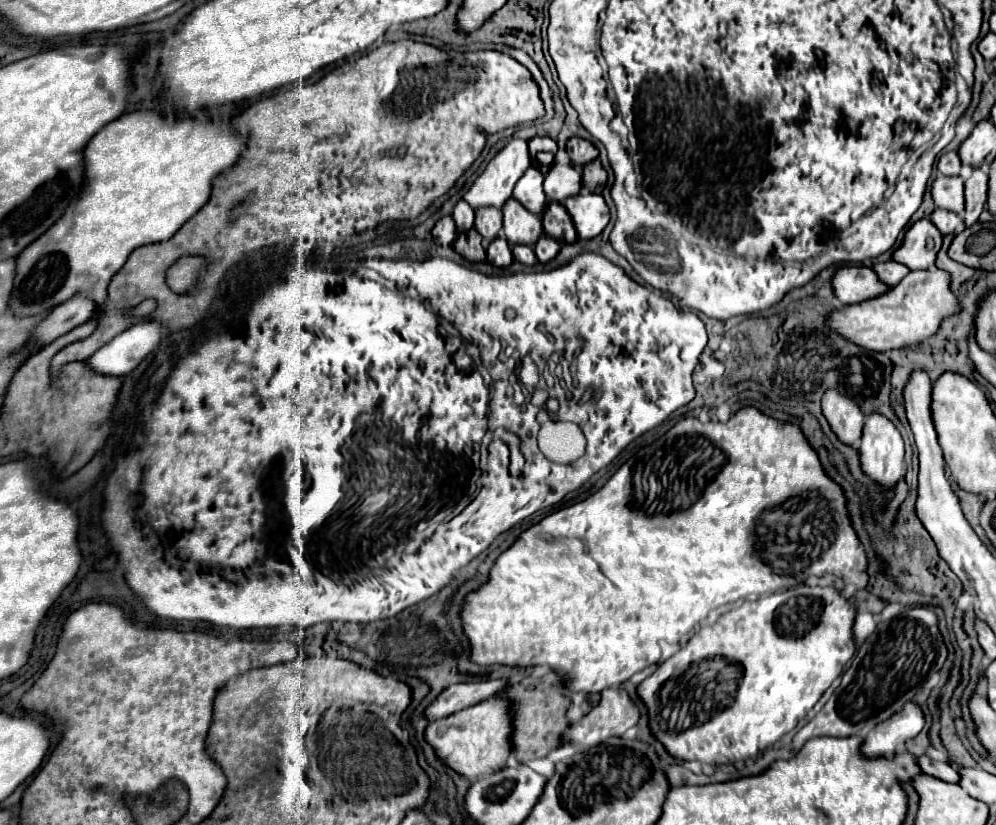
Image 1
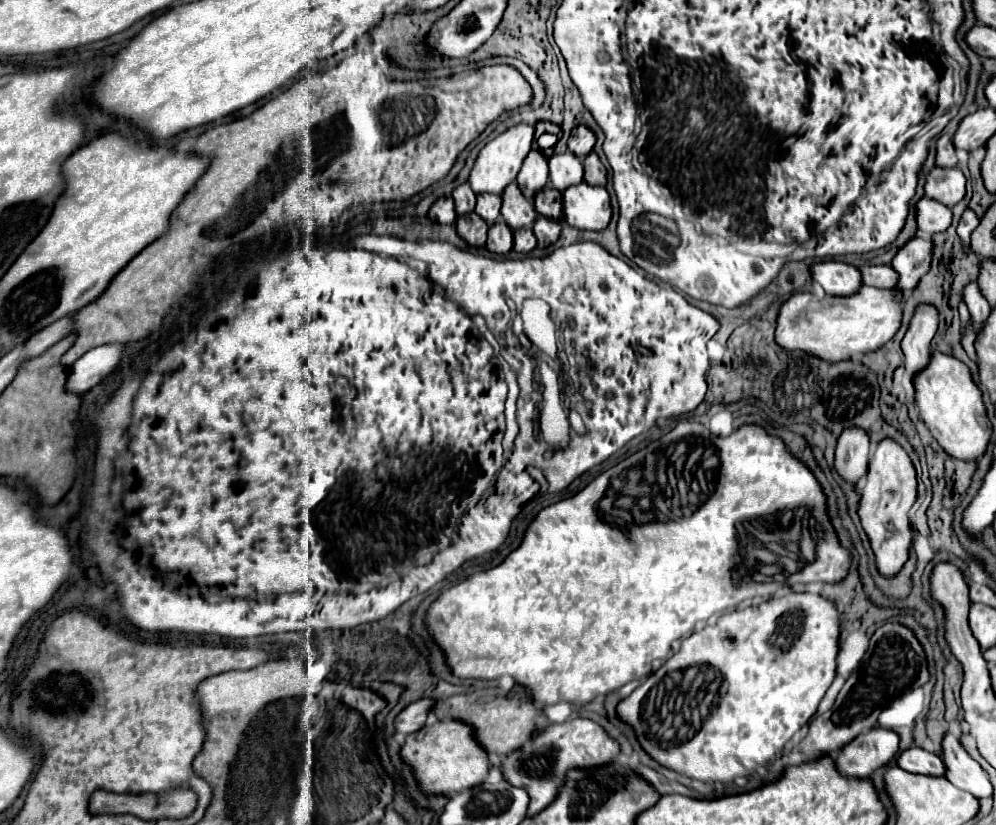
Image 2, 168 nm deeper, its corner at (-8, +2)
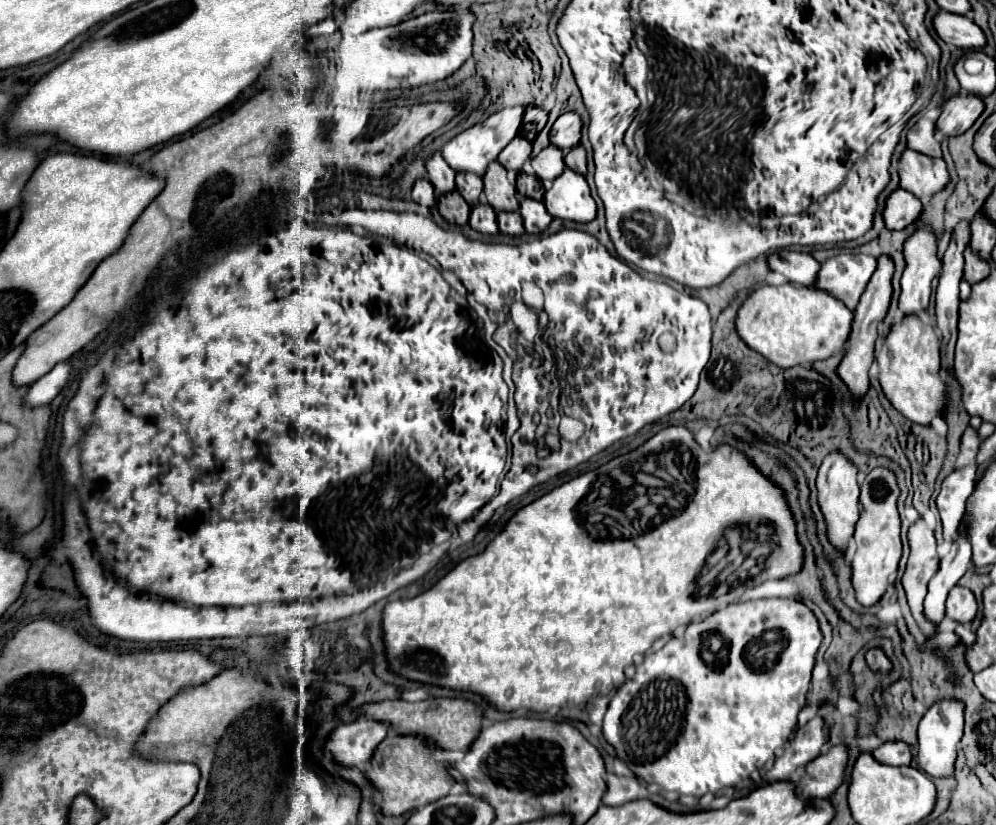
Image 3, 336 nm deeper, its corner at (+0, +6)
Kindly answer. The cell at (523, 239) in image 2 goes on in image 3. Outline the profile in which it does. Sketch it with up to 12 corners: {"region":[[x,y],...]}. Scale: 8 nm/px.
{"region":[[500,212],[498,228],[510,236],[524,234],[518,212]]}

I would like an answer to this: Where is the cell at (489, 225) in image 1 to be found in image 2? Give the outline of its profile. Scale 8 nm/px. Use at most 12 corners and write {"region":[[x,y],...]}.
{"region":[[480,194],[476,214],[488,226],[500,218],[502,198]]}

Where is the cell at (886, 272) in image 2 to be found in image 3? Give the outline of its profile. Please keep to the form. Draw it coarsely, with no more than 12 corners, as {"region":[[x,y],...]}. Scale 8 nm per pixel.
{"region":[[866,254],[828,258],[816,290],[854,310],[876,258]]}

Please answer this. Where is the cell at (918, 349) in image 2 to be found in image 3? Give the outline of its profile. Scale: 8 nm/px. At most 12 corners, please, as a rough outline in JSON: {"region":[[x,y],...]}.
{"region":[[920,226],[904,242],[902,314],[920,314],[940,272],[938,238]]}

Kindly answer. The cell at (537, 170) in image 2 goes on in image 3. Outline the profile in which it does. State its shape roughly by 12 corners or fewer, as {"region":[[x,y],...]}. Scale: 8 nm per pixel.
{"region":[[516,136],[498,156],[510,172],[522,172],[532,144]]}

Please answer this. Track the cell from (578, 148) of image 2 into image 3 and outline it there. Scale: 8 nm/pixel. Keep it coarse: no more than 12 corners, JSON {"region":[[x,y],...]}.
{"region":[[566,112],[554,122],[550,142],[574,148],[580,142],[580,116]]}

